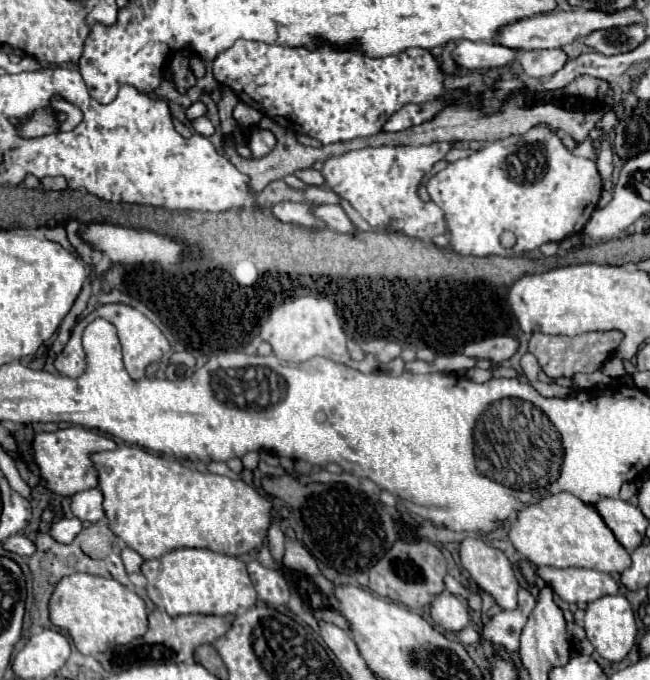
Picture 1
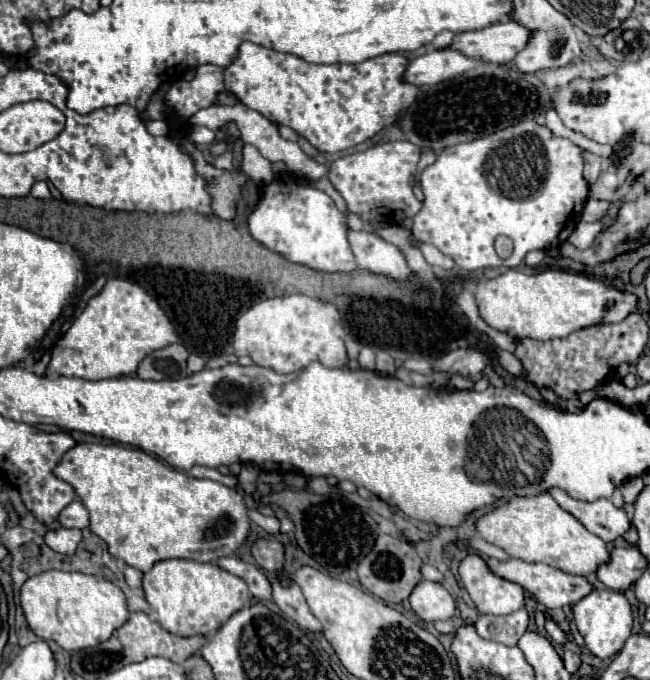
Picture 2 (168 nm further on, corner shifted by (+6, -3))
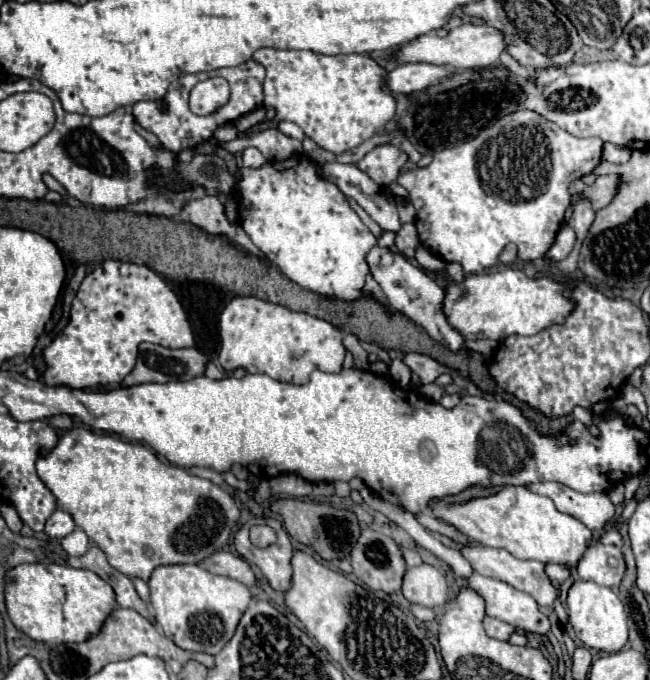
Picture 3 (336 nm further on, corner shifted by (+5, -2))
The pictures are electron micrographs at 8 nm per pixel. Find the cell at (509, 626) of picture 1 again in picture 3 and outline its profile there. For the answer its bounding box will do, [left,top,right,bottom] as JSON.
[484,616,514,640]

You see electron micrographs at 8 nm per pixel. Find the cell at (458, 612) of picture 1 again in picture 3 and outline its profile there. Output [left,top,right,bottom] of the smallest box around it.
[402,564,448,608]

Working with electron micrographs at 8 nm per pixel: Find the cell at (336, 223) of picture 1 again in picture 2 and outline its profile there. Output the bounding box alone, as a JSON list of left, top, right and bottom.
[347,231,413,279]

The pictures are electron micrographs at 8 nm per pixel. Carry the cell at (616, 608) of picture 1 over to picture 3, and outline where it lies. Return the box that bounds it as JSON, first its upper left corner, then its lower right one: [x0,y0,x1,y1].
[566,580,628,652]

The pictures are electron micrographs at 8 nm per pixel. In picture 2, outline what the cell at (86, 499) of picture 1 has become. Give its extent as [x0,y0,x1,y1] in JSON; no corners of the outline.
[59,499,89,529]

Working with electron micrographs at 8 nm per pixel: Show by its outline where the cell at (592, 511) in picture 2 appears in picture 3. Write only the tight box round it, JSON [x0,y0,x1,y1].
[526,482,614,532]

